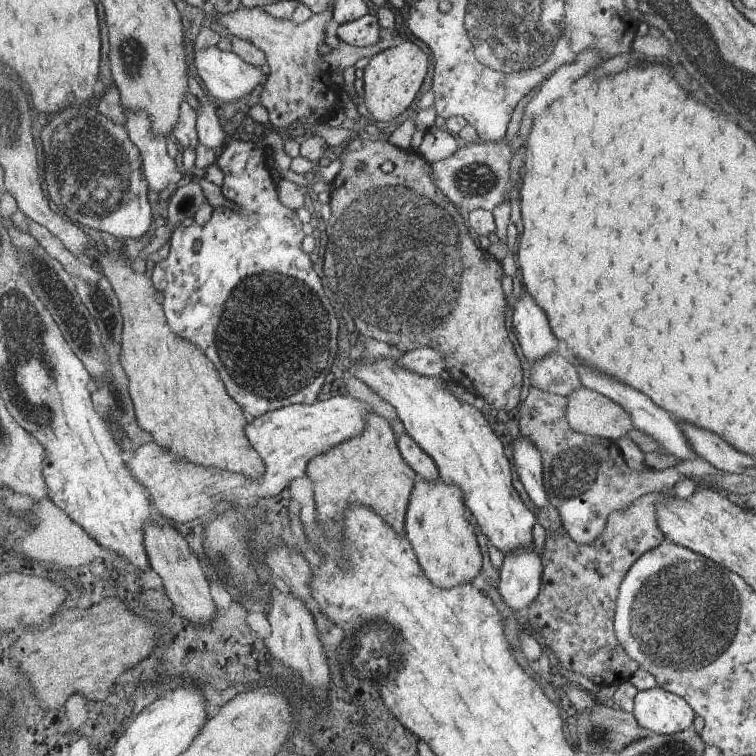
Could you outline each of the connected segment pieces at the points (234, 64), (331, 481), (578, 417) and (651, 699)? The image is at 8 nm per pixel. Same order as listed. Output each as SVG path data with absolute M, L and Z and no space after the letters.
M217 47L195 50L194 65L208 94L224 104L241 100L261 83L261 69L231 51Z
M372 411L361 436L313 458L307 475L314 486L316 514L325 522L323 528L331 538L341 540L345 526L337 522L343 522L347 506L367 506L389 522L397 534L406 534L406 515L419 475L405 462L397 434L385 418Z
M585 385L569 397L567 418L581 434L616 442L635 430L631 414L621 404Z
M665 688L638 691L633 701L633 716L655 735L675 734L695 724L697 714L693 706Z

